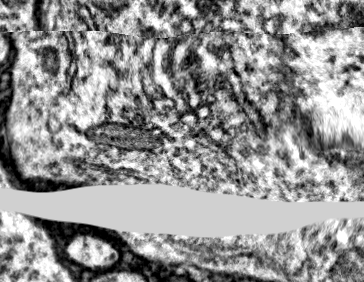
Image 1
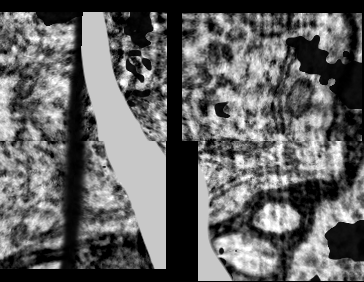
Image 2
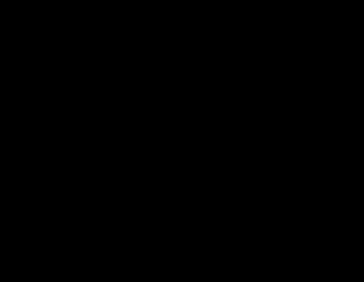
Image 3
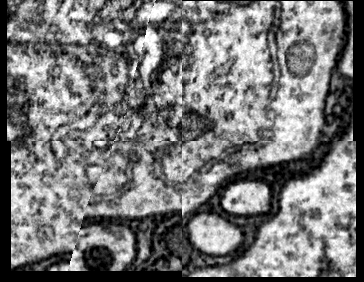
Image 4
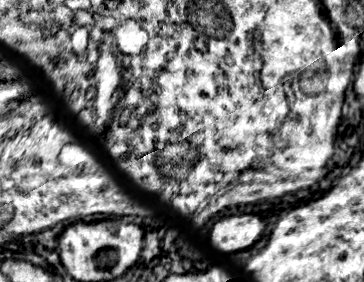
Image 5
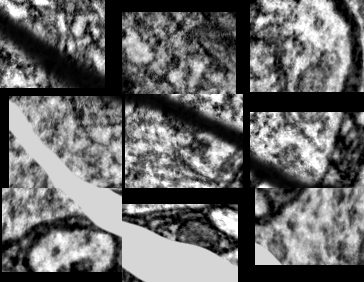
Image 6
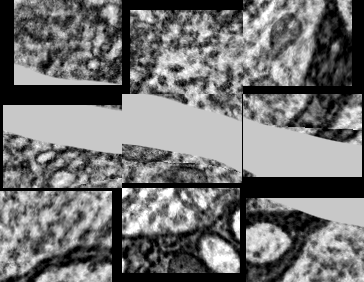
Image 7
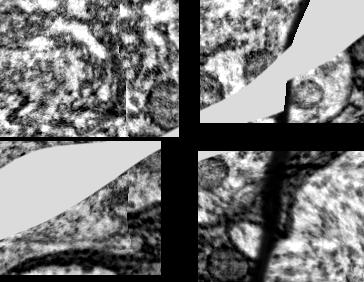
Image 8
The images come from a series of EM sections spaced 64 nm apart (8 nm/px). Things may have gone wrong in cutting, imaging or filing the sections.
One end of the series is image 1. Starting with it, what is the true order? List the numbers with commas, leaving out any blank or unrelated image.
1, 2, 4, 5, 6, 7, 8

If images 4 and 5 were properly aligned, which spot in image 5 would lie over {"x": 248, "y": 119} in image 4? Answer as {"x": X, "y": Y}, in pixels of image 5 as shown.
{"x": 251, "y": 153}

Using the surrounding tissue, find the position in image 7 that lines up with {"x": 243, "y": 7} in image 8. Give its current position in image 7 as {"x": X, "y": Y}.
{"x": 217, "y": 51}

